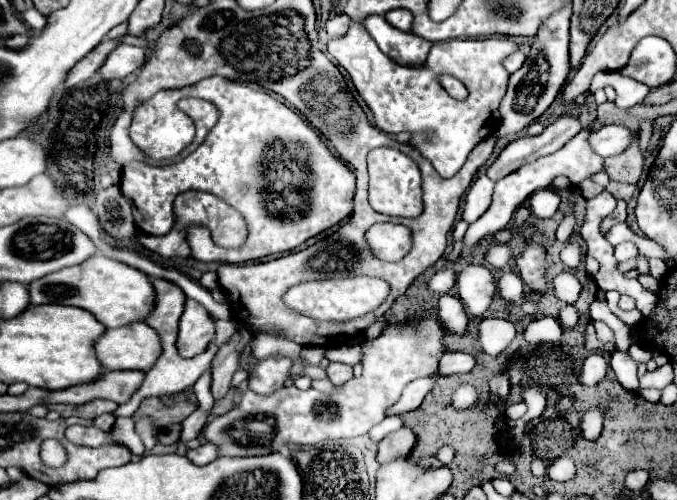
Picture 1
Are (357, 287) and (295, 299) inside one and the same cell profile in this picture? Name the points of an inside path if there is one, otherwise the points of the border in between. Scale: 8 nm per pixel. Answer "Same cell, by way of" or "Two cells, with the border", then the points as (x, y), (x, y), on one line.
Same cell, by way of (329, 296)

